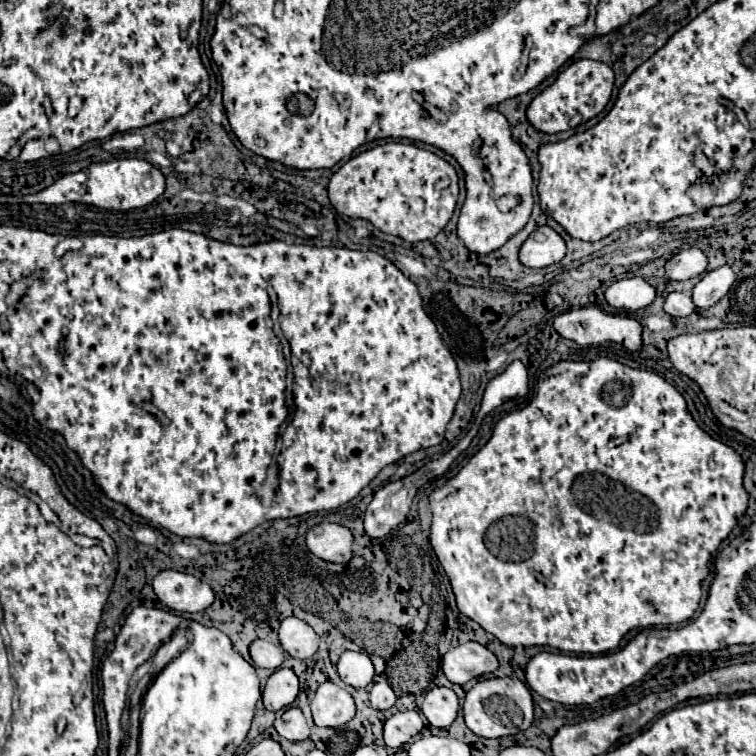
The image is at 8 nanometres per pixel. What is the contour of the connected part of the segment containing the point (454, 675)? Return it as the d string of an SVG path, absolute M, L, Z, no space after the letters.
M476 641L460 643L442 657L442 671L456 685L464 685L496 669L498 669L496 655Z

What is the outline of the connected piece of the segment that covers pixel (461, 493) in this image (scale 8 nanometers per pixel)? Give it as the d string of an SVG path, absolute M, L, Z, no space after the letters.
M606 357L590 363L560 361L542 373L538 393L532 403L502 417L496 423L490 441L460 469L460 473L432 491L430 543L452 583L460 613L476 621L500 643L510 647L548 645L568 653L600 655L616 649L622 637L632 629L682 623L694 615L702 597L700 583L708 575L708 561L748 507L748 493L742 485L742 473L742 457L732 447L706 435L694 423L682 395L656 373L632 369Z

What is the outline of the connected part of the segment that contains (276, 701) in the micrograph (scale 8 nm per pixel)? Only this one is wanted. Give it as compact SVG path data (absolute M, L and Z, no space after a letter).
M276 669L262 691L264 707L268 711L280 711L294 703L298 695L298 677L292 669Z

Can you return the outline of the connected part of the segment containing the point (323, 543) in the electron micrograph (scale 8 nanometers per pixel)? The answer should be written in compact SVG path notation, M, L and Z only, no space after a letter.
M320 523L306 533L308 549L332 563L348 563L352 559L352 533L338 523Z

